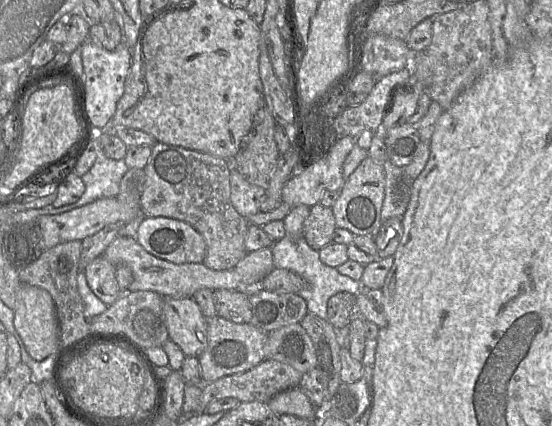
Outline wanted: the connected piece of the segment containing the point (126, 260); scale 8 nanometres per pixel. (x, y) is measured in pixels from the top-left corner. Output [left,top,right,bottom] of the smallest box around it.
[101,236,242,298]

